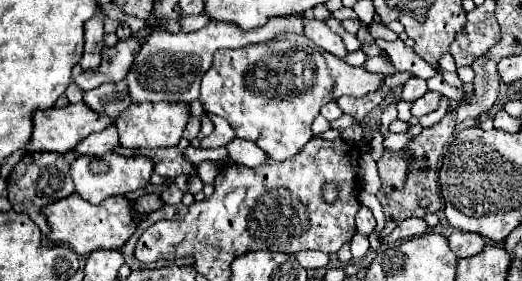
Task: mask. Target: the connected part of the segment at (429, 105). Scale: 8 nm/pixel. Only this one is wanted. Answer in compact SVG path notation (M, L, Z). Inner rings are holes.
M427 92L423 98L419 98L419 100L413 102L411 114L413 114L415 118L421 118L421 116L437 110L437 108L439 108L439 100L441 100L441 94L439 94L439 92Z

